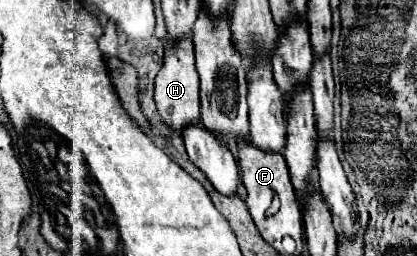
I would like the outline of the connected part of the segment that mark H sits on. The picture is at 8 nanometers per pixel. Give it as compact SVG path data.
M189 37L165 45L163 67L155 79L155 103L167 127L171 127L177 133L181 133L183 127L201 121L199 119L199 75L195 69L193 41Z

